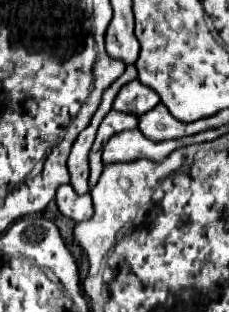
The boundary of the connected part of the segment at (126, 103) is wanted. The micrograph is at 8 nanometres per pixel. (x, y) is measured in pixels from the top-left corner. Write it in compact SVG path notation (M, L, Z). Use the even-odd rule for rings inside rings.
M132 80L126 86L122 86L122 90L118 92L114 100L114 110L142 116L144 112L152 110L158 102L160 98L154 90L150 90L148 86L142 86L142 82L138 80Z

